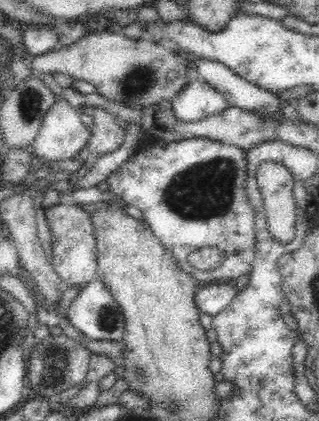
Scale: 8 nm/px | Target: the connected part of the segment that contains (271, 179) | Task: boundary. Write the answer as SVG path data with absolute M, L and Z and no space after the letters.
M262 162L257 180L267 214L268 230L278 243L288 244L295 235L296 209L292 175L278 162Z

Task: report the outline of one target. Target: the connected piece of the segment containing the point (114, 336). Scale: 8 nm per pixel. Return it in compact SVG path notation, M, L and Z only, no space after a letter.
M98 271L92 277L88 284L82 286L82 290L76 297L67 315L69 324L80 332L84 337L91 340L108 340L121 342L124 341L125 333L127 332L126 320L122 307L114 298L112 291L102 279L102 275Z

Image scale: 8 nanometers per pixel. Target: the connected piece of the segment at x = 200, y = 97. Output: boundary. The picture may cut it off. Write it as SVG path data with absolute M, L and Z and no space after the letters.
M191 78L170 101L173 115L180 123L200 122L206 116L220 114L229 107L219 92L196 78Z

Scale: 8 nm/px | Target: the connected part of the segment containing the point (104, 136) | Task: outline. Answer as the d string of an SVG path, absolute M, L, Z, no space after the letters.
M92 108L91 115L94 124L86 146L93 152L92 155L99 156L116 150L125 139L117 117L102 108Z

